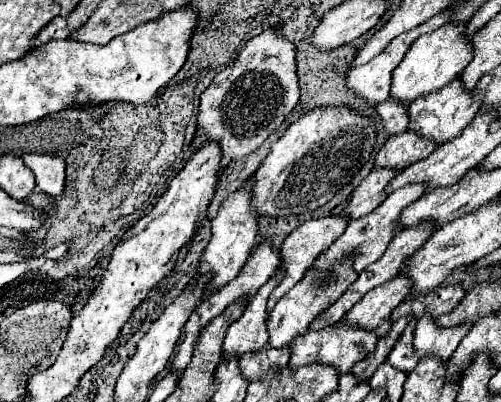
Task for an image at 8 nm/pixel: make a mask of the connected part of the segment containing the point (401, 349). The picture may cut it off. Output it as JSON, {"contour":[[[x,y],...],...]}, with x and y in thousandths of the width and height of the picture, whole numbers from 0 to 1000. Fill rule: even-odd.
{"contour":[[[816,799],[816,808],[808,813],[808,823],[800,828],[796,848],[788,853],[784,873],[772,888],[772,898],[804,928],[820,928],[836,903],[836,888],[828,888],[828,873],[820,868],[820,838],[824,838],[828,808],[832,808],[832,799]]]}

